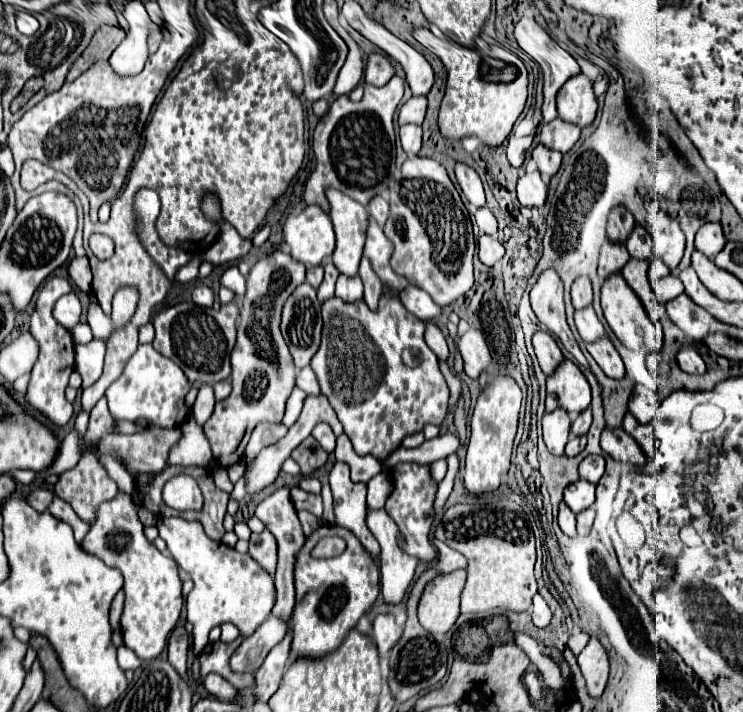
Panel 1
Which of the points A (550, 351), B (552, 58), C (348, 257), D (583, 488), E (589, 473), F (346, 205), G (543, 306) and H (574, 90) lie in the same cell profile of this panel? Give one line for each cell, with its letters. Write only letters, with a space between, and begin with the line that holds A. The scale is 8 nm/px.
A
B
C F
D
E
G
H

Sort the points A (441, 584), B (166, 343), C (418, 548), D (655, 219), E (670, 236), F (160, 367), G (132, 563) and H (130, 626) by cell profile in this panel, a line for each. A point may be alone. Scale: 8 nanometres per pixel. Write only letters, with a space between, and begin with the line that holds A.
A
B
C
D E
F
G H

